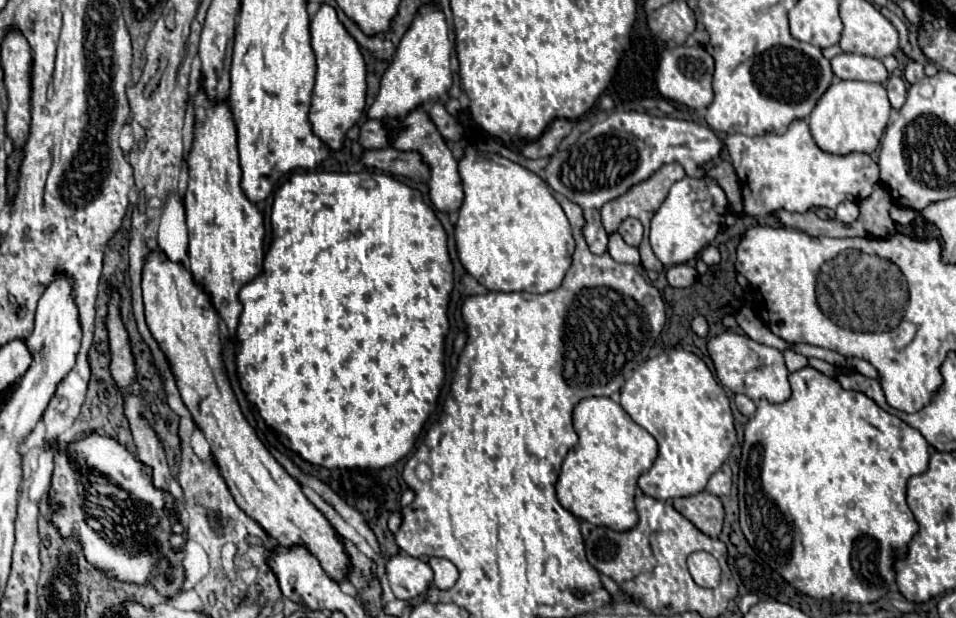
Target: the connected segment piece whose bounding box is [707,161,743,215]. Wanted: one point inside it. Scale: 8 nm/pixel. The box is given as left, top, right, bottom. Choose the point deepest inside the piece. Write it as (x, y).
(723, 172)

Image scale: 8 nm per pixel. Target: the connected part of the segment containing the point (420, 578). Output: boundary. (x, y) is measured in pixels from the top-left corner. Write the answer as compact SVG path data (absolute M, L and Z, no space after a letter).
M409 555L391 557L387 563L387 577L395 597L403 601L423 597L433 583L431 567Z

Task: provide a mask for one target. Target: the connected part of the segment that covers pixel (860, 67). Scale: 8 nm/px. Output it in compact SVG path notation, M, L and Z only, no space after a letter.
M839 53L831 59L831 67L835 77L839 79L859 79L859 81L875 81L885 83L889 73L885 65L867 55L855 55L855 53Z

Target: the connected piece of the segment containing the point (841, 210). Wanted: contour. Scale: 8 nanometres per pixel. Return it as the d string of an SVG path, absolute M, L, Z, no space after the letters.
M843 201L843 203L837 207L837 219L839 219L839 221L843 221L843 223L853 223L857 217L859 217L857 203L853 203L853 201Z

